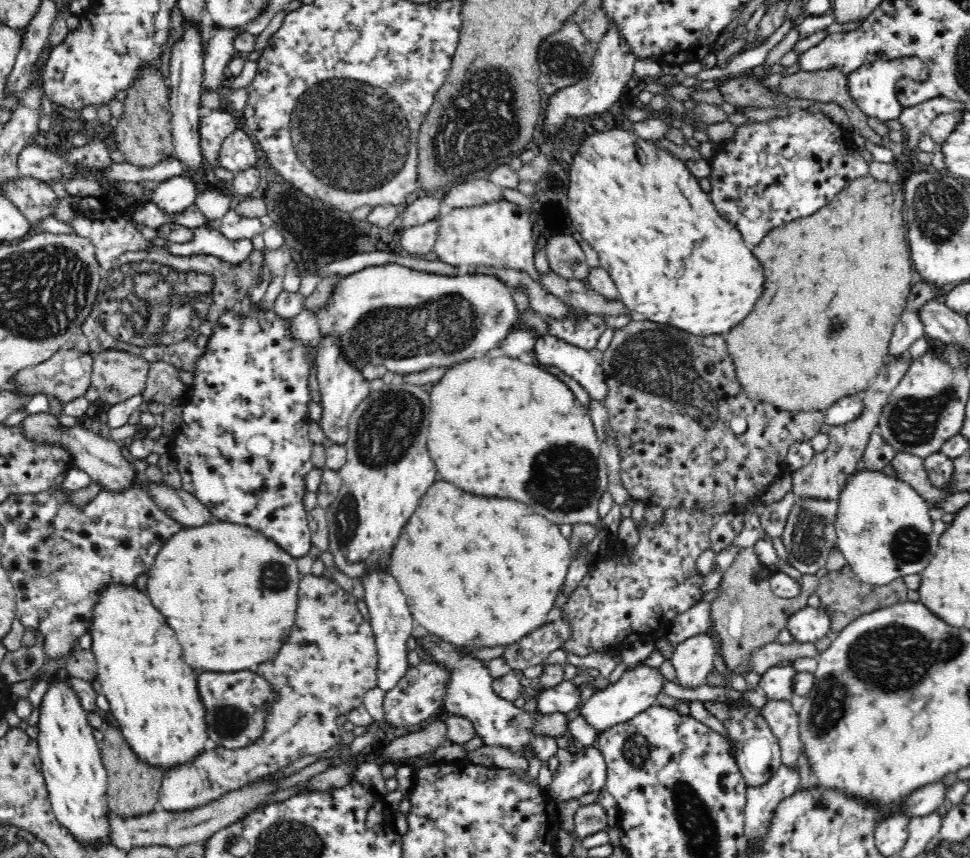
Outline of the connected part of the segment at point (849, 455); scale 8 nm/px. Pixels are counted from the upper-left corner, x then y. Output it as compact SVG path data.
M906 352L900 357L889 358L880 366L878 376L871 380L868 388L859 394L860 399L862 399L863 410L858 419L843 426L832 427L827 432L828 446L822 452L815 453L808 464L792 472L793 493L796 497L805 496L805 498L819 498L820 500L836 500L839 498L847 480L857 471L866 445L870 440L870 435L874 430L877 430L884 404L886 404L892 388L896 388L896 384L902 380L912 362L910 352Z

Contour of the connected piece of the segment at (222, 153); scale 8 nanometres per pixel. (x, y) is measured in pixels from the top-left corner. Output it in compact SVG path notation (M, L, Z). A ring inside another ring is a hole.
M237 126L222 142L216 160L218 166L233 173L254 166L258 162L258 154L249 131Z

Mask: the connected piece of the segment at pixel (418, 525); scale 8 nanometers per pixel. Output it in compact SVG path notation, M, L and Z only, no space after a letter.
M434 482L426 496L422 496L414 516L406 522L406 528L402 528L402 536L396 538L388 571L406 595L412 617L426 632L460 648L492 648L514 644L532 630L545 626L542 622L554 607L570 566L568 544L556 523L532 512L532 508L522 502L490 500L462 492L448 482Z

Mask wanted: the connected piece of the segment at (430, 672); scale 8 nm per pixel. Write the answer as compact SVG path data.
M423 660L415 667L410 666L396 686L385 691L382 720L396 729L415 730L422 725L422 722L441 710L446 680L448 680L448 671L436 663Z

